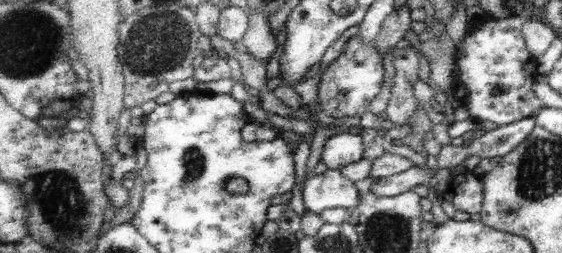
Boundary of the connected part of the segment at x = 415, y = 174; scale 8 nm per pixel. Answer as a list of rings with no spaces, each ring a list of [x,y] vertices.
[[[407,168],[398,174],[375,179],[372,183],[370,191],[376,196],[398,196],[407,190],[411,190],[414,185],[422,184],[432,176],[432,170],[426,168],[413,169]]]

